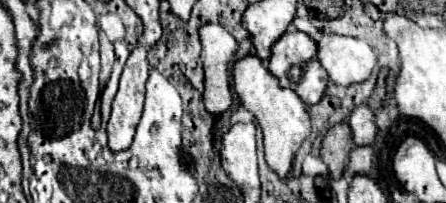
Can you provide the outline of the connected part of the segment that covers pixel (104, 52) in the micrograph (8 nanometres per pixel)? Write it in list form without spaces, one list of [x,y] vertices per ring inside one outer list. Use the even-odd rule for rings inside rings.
[[[100,30],[100,56],[102,56],[102,70],[100,70],[100,88],[106,86],[110,72],[112,72],[112,64],[114,64],[114,46],[112,42],[106,38],[106,34]]]

